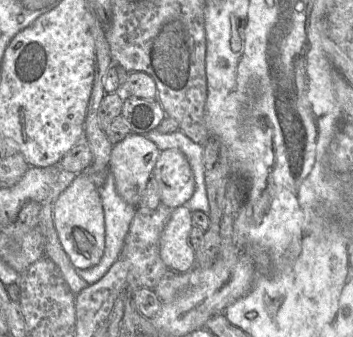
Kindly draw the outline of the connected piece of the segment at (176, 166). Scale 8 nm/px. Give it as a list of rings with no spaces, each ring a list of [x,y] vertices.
[[[165,149],[160,151],[152,172],[160,190],[161,204],[176,208],[192,197],[195,181],[191,166],[179,149]]]

